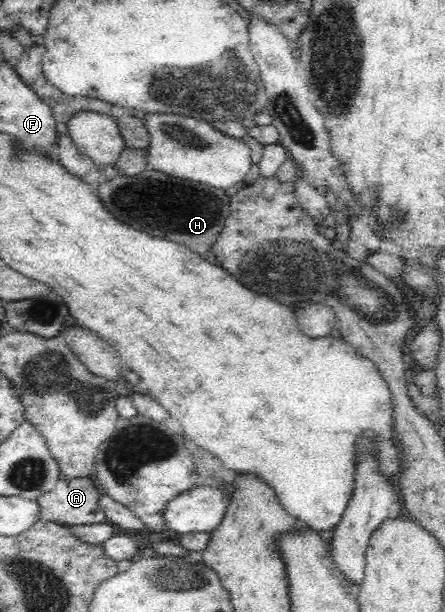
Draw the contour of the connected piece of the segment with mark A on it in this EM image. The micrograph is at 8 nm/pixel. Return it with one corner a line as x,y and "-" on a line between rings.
93,477
62,478
55,487
37,497
39,518
45,523
87,526
106,522
98,506
99,488

